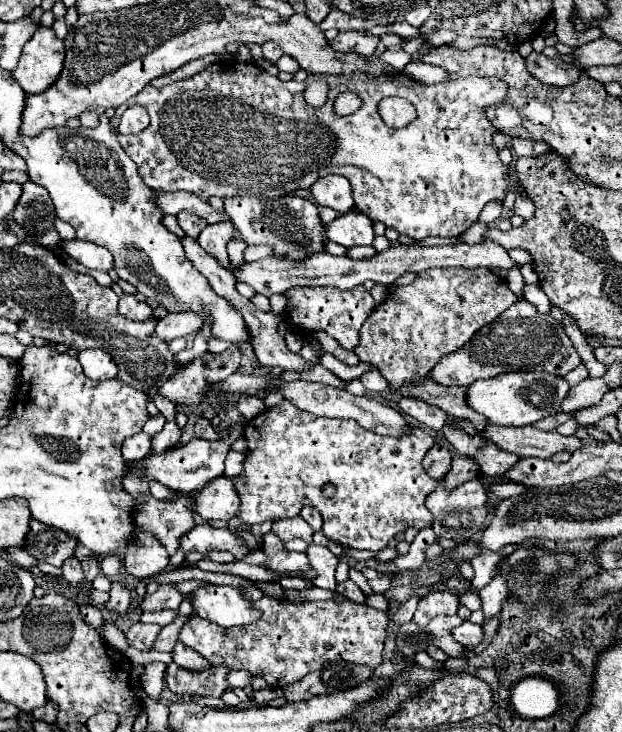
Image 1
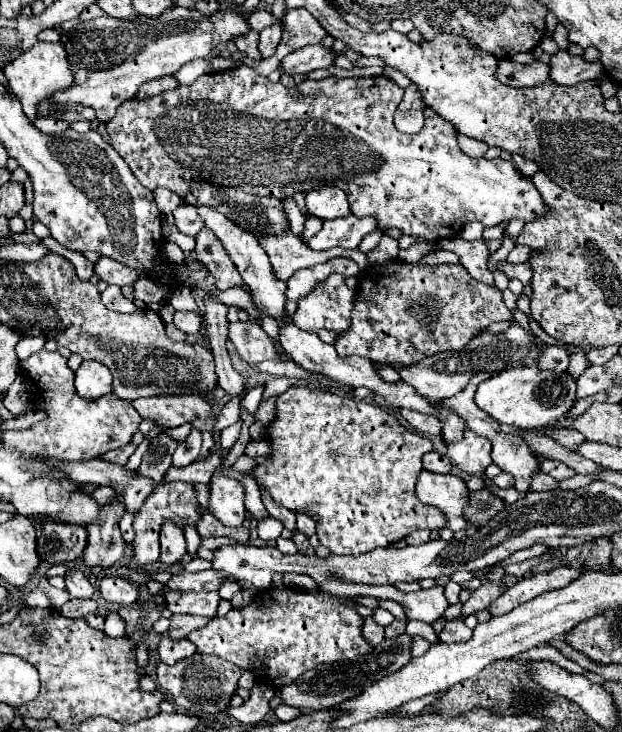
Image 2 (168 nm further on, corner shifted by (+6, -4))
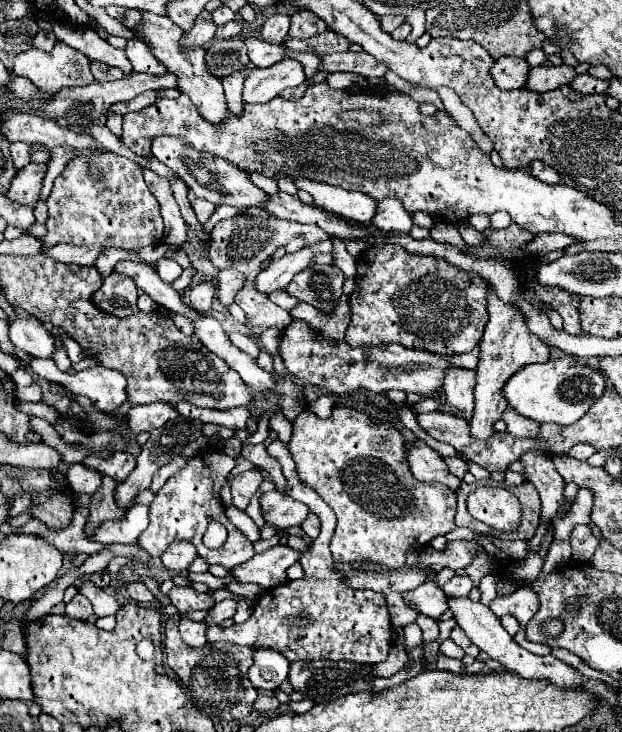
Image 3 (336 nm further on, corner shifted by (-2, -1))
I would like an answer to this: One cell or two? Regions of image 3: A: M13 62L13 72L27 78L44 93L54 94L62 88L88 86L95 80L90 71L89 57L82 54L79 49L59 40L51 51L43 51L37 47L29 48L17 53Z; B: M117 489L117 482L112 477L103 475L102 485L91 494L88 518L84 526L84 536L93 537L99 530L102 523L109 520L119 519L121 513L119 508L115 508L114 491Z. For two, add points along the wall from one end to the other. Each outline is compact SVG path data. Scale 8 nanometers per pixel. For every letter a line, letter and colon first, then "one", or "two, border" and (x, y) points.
A: one
B: one

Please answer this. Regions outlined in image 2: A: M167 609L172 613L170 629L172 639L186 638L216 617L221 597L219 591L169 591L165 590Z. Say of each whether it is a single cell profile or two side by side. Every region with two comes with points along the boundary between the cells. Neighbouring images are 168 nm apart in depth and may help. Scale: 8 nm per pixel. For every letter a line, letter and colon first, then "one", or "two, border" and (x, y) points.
A: two, border (172, 615), (174, 613), (185, 613), (210, 617)

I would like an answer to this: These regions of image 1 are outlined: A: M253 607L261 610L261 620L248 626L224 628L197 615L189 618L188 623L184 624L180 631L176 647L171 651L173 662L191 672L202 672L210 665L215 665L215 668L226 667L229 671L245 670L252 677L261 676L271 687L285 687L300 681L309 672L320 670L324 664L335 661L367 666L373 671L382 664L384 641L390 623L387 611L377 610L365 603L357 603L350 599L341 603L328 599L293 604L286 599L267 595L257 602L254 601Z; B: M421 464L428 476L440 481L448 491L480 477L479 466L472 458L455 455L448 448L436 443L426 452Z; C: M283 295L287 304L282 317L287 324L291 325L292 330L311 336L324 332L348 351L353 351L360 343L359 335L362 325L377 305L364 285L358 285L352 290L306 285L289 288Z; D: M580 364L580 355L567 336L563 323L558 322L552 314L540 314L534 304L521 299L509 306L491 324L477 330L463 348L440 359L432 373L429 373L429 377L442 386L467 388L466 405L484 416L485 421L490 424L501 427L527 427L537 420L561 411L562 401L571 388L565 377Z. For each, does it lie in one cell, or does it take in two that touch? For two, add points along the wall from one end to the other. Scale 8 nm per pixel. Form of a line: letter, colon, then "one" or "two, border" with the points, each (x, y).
A: two, border (179, 639), (195, 649), (210, 664)
B: two, border (454, 454), (450, 467), (441, 478), (441, 481)
C: one
D: two, border (564, 377), (548, 371), (507, 371), (493, 377), (476, 379), (466, 387)

